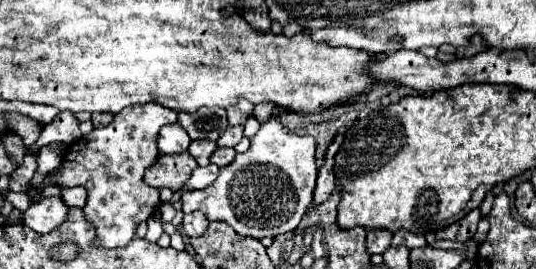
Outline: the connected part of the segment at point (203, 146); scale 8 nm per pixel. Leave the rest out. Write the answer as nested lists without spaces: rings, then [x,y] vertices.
[[[195,140],[195,142],[191,142],[191,146],[189,146],[189,152],[193,154],[193,158],[199,162],[199,166],[209,166],[211,162],[209,162],[209,158],[211,158],[211,154],[215,152],[215,142],[211,142],[211,140]]]

